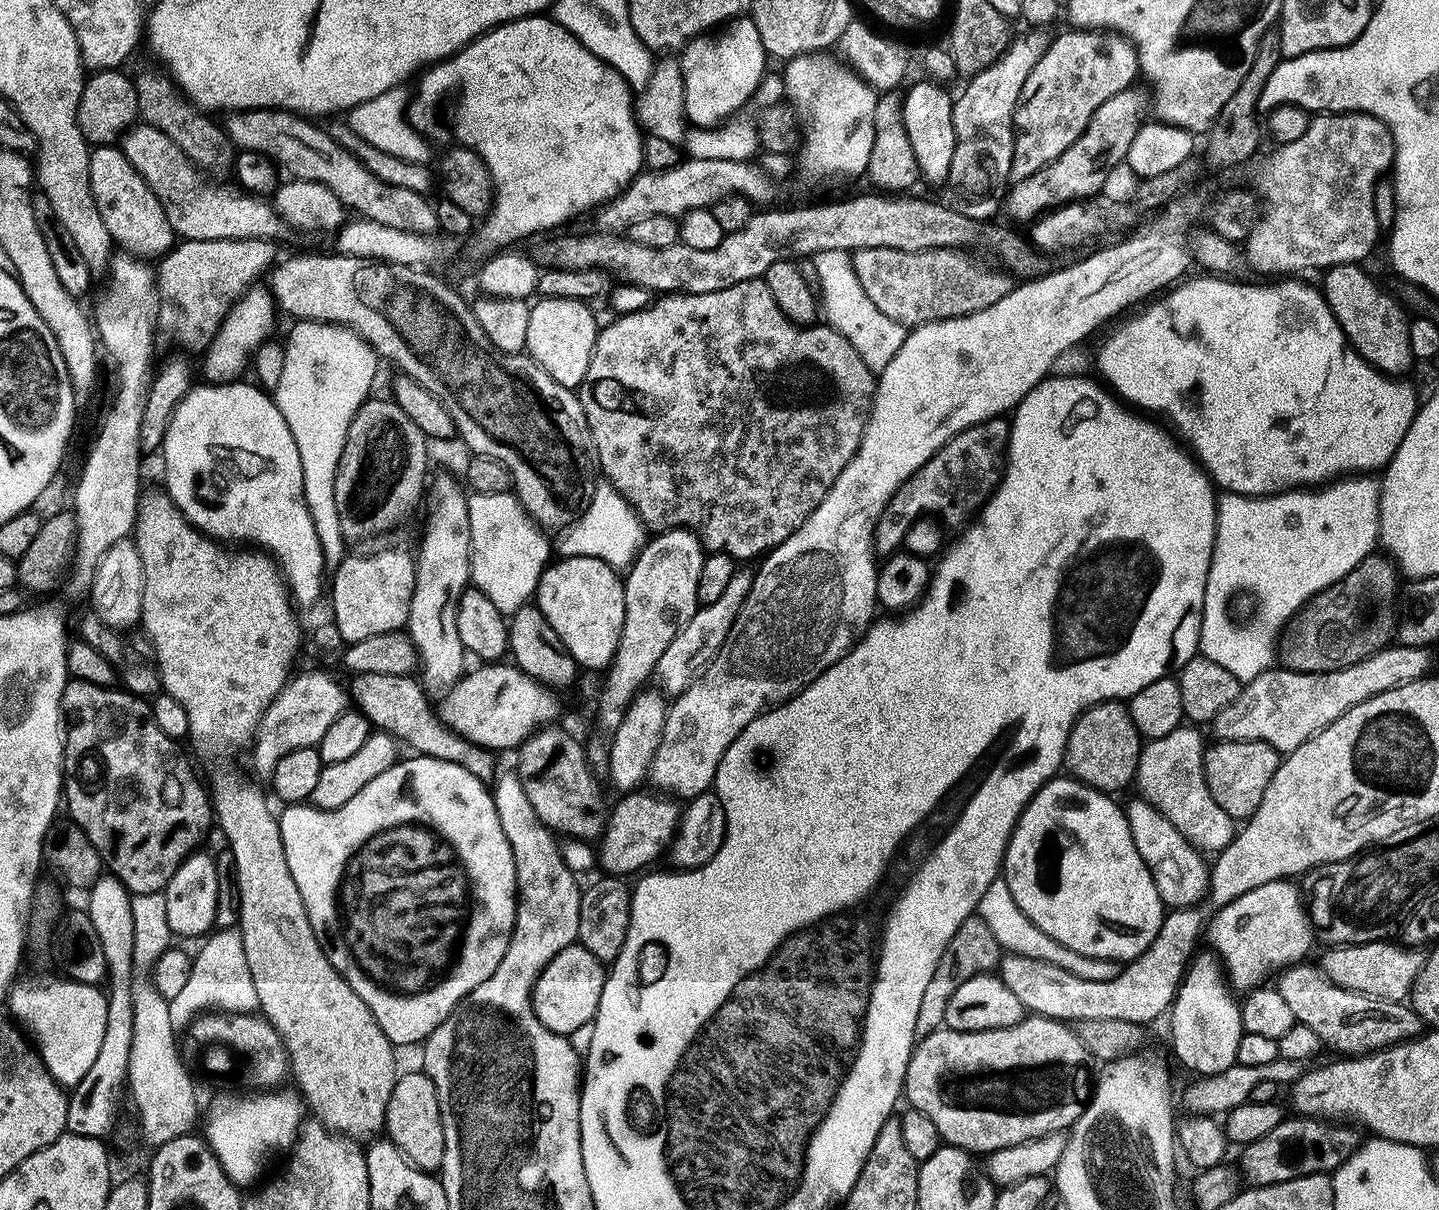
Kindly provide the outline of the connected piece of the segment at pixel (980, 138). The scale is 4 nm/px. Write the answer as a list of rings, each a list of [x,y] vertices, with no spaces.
[[[1028,30],[1025,31],[1025,36],[1017,35],[1013,39],[1012,43],[1008,45],[1008,49],[995,60],[986,70],[982,70],[977,76],[971,77],[967,81],[968,84],[961,90],[960,96],[955,97],[952,109],[954,110],[954,130],[956,134],[956,146],[954,150],[955,162],[952,164],[952,174],[950,177],[951,183],[956,183],[956,200],[961,212],[965,212],[966,215],[971,216],[973,220],[982,220],[985,222],[991,221],[996,218],[999,212],[1005,211],[1008,194],[1014,183],[1014,177],[1012,175],[1012,167],[1014,166],[1014,146],[1016,145],[1016,107],[1020,104],[1020,95],[1022,94],[1022,86],[1026,86],[1026,78],[1030,78],[1030,70],[1034,70],[1034,66],[1038,66],[1038,58],[1042,58],[1042,54],[1050,43],[1049,37],[1044,37],[1045,33],[1040,30]]]

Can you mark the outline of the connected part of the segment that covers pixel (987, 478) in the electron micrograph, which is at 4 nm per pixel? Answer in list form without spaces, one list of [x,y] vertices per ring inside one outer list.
[[[995,416],[981,424],[970,426],[954,438],[950,438],[926,461],[924,465],[907,480],[903,486],[890,498],[890,502],[882,510],[882,514],[876,523],[876,535],[874,547],[881,557],[887,558],[897,551],[904,543],[906,530],[916,520],[921,518],[935,518],[941,525],[960,530],[965,527],[979,513],[980,509],[987,504],[988,499],[1000,485],[1000,477],[1004,471],[1008,454],[1008,433],[1010,424],[1004,416]]]

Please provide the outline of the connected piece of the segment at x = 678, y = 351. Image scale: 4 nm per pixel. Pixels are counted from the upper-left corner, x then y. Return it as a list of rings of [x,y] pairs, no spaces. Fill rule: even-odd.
[[[761,278],[704,294],[664,294],[653,299],[647,308],[617,315],[612,324],[597,331],[590,366],[578,389],[582,406],[580,412],[587,431],[592,431],[592,444],[596,447],[596,460],[604,471],[603,479],[625,497],[643,521],[645,529],[658,533],[665,532],[667,528],[690,528],[700,537],[700,543],[708,552],[725,552],[737,562],[753,561],[754,556],[763,557],[786,542],[786,538],[790,538],[790,534],[806,522],[818,502],[826,498],[838,474],[842,474],[850,458],[854,458],[864,433],[864,423],[872,411],[877,373],[862,362],[862,354],[858,354],[858,350],[854,350],[854,346],[850,346],[838,330],[829,328],[824,322],[799,328],[784,312],[787,311],[774,302],[770,286]]]

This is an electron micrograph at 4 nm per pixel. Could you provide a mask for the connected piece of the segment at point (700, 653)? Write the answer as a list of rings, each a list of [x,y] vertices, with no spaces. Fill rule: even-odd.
[[[737,565],[721,597],[715,602],[701,605],[690,622],[671,640],[670,646],[663,651],[653,672],[660,692],[672,698],[680,696],[691,687],[697,676],[711,663],[718,650],[725,644],[725,640],[745,604],[745,599],[749,596],[754,576],[755,569],[751,565]]]

